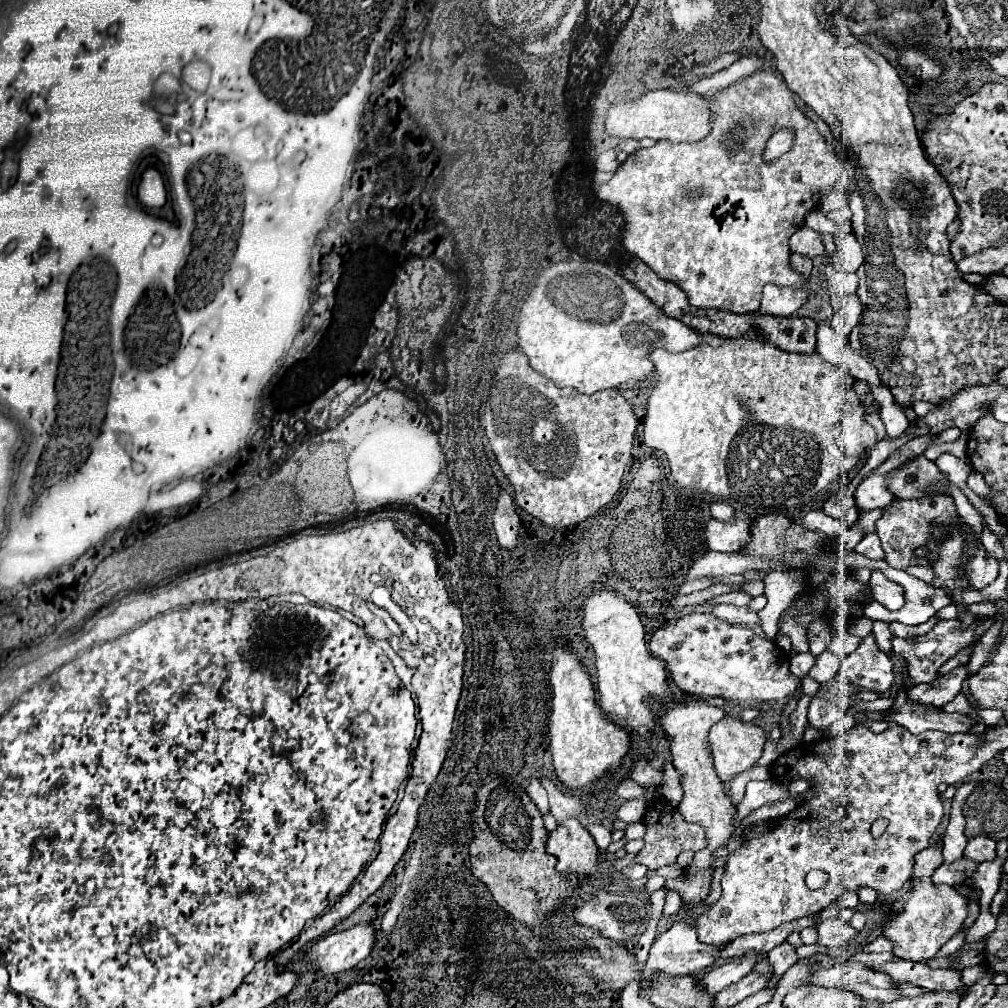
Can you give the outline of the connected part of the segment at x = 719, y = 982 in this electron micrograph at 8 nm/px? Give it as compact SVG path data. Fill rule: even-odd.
M748 950L744 956L732 958L728 964L724 964L724 966L714 968L712 972L708 972L706 978L700 980L700 984L706 986L706 990L708 990L710 994L718 994L718 992L724 990L726 986L730 986L730 984L738 982L742 976L750 974L760 958L762 958L760 952Z

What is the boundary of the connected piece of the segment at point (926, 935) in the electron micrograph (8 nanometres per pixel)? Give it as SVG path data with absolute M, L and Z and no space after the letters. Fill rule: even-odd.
M926 864L914 866L912 888L914 888L912 898L906 902L904 910L894 920L884 924L884 934L896 944L896 948L892 950L896 956L904 960L924 962L936 956L936 952L962 928L970 910L970 898L960 894L954 886L946 886L946 884L940 886L928 884L926 888ZM944 932L948 932L948 936Z

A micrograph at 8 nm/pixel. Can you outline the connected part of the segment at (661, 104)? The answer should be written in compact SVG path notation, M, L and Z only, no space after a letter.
M654 90L636 102L614 104L606 118L606 128L616 132L618 140L644 138L670 140L670 142L698 142L706 138L712 130L712 106L710 98L694 92L678 90Z

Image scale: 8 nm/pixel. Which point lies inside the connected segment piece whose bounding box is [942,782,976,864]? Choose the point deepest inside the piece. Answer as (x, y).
(954, 840)

